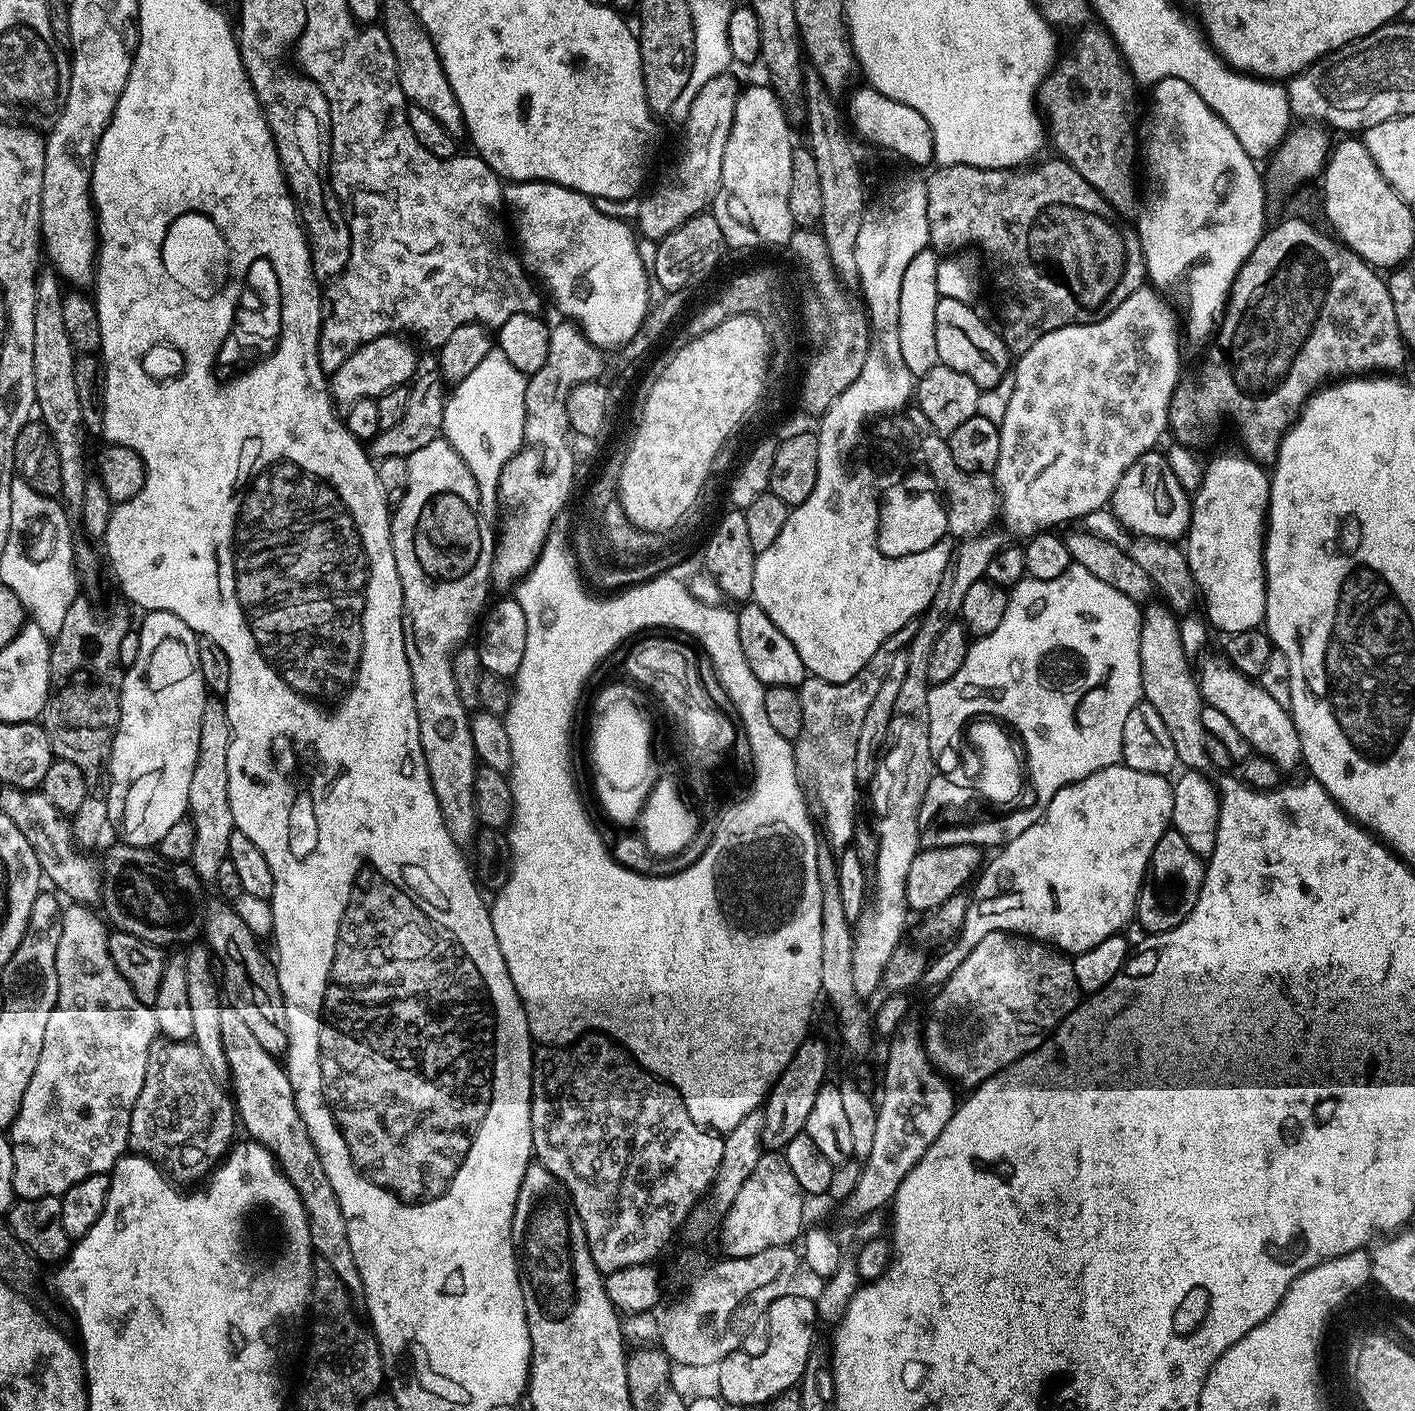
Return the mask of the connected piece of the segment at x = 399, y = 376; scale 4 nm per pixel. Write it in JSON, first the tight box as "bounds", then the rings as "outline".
{"bounds":[330,334,417,410],"outline":[[[400,334],[374,338],[358,346],[358,350],[354,350],[354,354],[350,354],[350,358],[346,358],[346,362],[342,362],[342,366],[331,373],[330,391],[337,409],[346,410],[367,396],[375,398],[386,394],[386,390],[407,385],[417,375],[417,345],[411,339],[404,339],[408,338]]]}

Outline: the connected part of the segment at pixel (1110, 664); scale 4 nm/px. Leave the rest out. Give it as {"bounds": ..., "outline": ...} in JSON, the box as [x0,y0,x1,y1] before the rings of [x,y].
{"bounds":[954,563,1142,798],"outline":[[[1073,563],[1066,574],[1056,580],[1034,580],[1025,578],[1019,580],[1014,586],[1014,594],[1008,598],[1008,612],[1002,614],[1002,626],[990,634],[973,639],[968,645],[968,652],[972,656],[972,664],[963,662],[962,668],[954,674],[956,688],[964,688],[964,696],[980,696],[978,706],[983,712],[1002,714],[1003,720],[1016,726],[1020,732],[1021,740],[1026,746],[1025,772],[1031,783],[1040,784],[1040,792],[1044,798],[1051,798],[1058,790],[1062,790],[1066,782],[1086,778],[1089,772],[1097,772],[1106,766],[1114,766],[1124,759],[1122,750],[1122,726],[1126,726],[1126,718],[1134,706],[1141,703],[1140,690],[1140,621],[1142,608],[1127,597],[1120,590],[1095,578],[1094,574],[1084,569],[1082,565]]]}

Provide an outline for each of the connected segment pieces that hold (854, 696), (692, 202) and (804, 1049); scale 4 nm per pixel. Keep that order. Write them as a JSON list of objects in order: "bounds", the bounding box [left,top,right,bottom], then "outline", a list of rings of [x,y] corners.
[{"bounds":[794,623,917,849],"outline":[[[910,623],[890,634],[890,638],[878,646],[874,658],[870,658],[867,666],[857,676],[850,678],[850,682],[835,684],[809,675],[807,680],[800,683],[798,691],[802,702],[802,734],[798,734],[794,742],[796,767],[799,775],[806,780],[808,776],[812,783],[812,792],[820,807],[822,832],[828,835],[827,843],[833,849],[847,849],[856,832],[858,734],[862,734],[866,710],[870,710],[870,702],[874,702],[874,697],[878,695],[878,686],[882,686],[884,675],[890,670],[890,662],[911,644],[916,629],[917,625]]]},{"bounds":[638,74,741,242],"outline":[[[732,74],[714,77],[699,90],[688,116],[682,121],[684,145],[680,148],[680,157],[677,158],[672,173],[648,197],[641,199],[638,232],[643,239],[645,236],[651,242],[660,241],[671,233],[668,228],[675,230],[672,224],[676,224],[676,220],[686,222],[691,216],[701,215],[715,201],[722,178],[722,154],[726,154],[736,97],[741,91],[741,85],[736,85]]]},{"bounds":[762,1036,830,1151],"outline":[[[810,1036],[800,1044],[786,1070],[775,1081],[762,1106],[762,1140],[765,1149],[781,1151],[790,1140],[805,1131],[816,1096],[826,1084],[830,1054],[824,1041]]]}]

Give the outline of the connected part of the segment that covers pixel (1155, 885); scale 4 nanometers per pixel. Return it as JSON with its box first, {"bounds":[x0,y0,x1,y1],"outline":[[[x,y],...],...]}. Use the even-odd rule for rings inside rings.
{"bounds":[1135,830,1205,933],"outline":[[[1169,830],[1158,838],[1158,846],[1154,846],[1154,854],[1140,887],[1140,896],[1136,899],[1135,919],[1138,924],[1140,920],[1145,933],[1174,930],[1192,913],[1202,890],[1205,867],[1205,861],[1186,842],[1181,832]]]}

